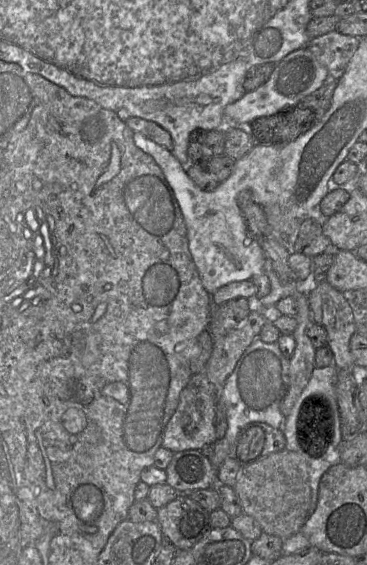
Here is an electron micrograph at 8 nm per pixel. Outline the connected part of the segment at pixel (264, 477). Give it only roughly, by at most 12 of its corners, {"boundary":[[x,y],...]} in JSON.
{"boundary":[[283,449],[242,466],[234,488],[263,532],[308,519],[309,455]]}

